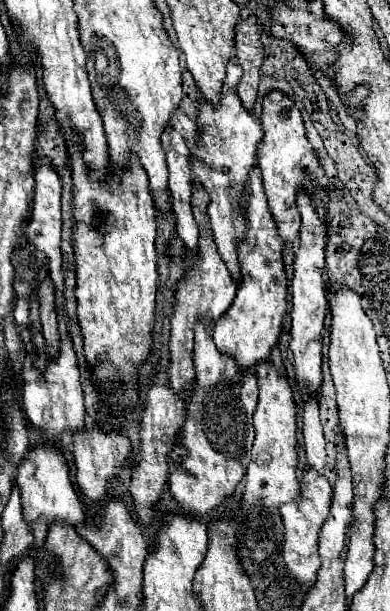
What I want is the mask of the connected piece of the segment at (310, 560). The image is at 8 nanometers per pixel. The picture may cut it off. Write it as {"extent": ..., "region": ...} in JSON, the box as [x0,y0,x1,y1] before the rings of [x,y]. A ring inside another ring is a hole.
{"extent":[280,467,332,587],"region":[[[308,467],[304,471],[304,477],[300,481],[300,499],[292,503],[284,503],[280,507],[282,523],[284,523],[284,563],[288,571],[298,579],[298,583],[312,587],[316,581],[316,571],[320,569],[320,557],[318,557],[318,531],[322,523],[328,517],[330,511],[330,499],[332,499],[332,487],[324,475],[320,475],[316,469]]]}

